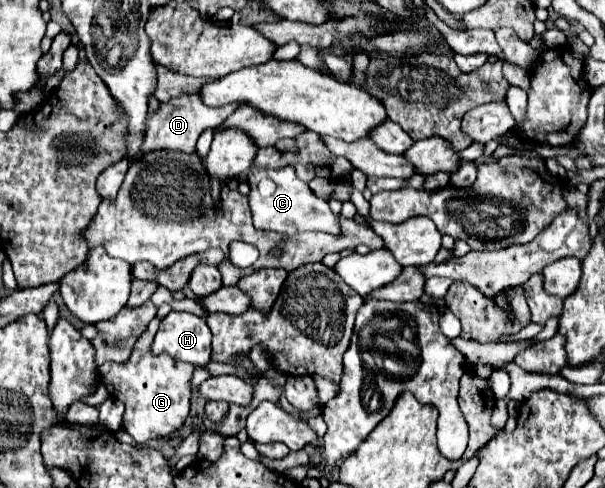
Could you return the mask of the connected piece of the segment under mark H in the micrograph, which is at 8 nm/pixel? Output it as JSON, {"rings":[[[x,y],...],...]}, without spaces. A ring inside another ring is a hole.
{"rings":[[[168,313],[152,341],[152,353],[168,353],[176,361],[204,367],[210,361],[212,331],[202,317],[192,313]]]}

